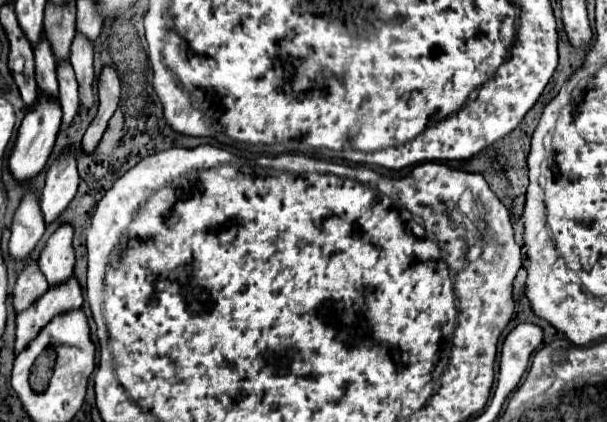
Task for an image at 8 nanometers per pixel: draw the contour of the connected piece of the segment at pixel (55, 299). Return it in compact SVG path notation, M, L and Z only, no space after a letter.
M70 276L66 284L58 284L58 288L48 288L44 296L16 316L16 354L52 320L54 314L80 308L82 302L82 288L76 276Z

